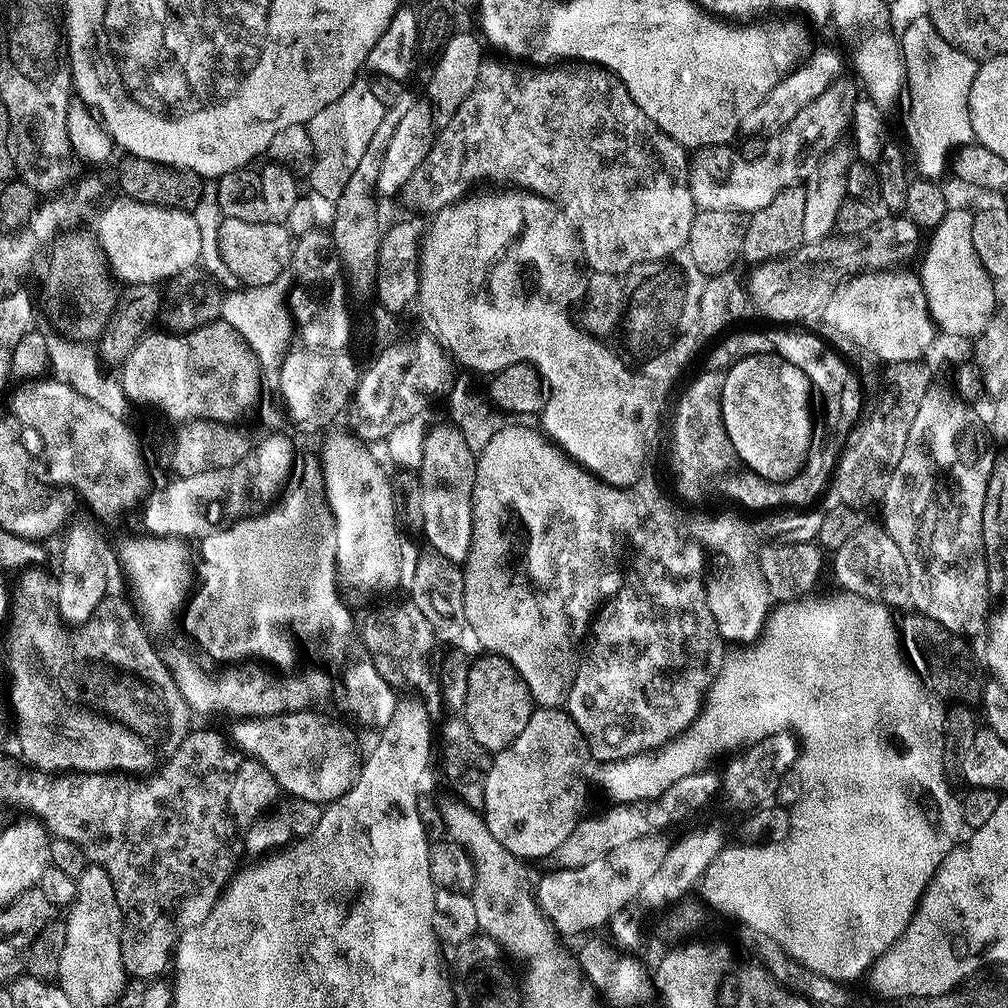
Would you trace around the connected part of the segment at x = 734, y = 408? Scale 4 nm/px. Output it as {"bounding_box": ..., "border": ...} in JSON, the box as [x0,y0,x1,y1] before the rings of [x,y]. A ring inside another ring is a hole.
{"bounding_box":[719,352,814,479],"border":[[[770,352],[741,355],[726,373],[719,423],[724,426],[722,432],[731,444],[731,451],[748,470],[764,479],[791,479],[813,451],[814,389],[807,374]]]}

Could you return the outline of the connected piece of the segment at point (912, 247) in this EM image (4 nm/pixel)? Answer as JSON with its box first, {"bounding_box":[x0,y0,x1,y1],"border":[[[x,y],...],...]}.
{"bounding_box":[746,218,922,326],"border":[[[907,218],[896,220],[893,224],[877,223],[876,227],[871,228],[868,232],[863,232],[861,236],[842,236],[833,235],[829,239],[825,239],[820,243],[813,243],[811,246],[804,246],[795,254],[789,255],[787,258],[778,260],[769,260],[763,264],[755,265],[751,269],[748,280],[746,276],[746,289],[748,298],[753,309],[756,308],[768,320],[780,320],[781,325],[792,326],[798,321],[804,320],[807,316],[812,316],[820,307],[823,309],[825,305],[833,299],[832,291],[839,289],[849,278],[869,270],[892,270],[903,260],[908,260],[921,247],[922,238],[921,229],[916,227],[915,222]]]}

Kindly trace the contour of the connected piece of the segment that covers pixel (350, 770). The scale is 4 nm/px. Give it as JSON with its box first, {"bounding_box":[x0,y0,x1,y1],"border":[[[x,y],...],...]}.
{"bounding_box":[230,710,358,806],"border":[[[313,710],[283,712],[277,716],[258,716],[240,718],[235,721],[230,740],[245,756],[252,756],[261,766],[276,779],[276,787],[286,791],[289,797],[306,802],[327,806],[334,800],[340,800],[352,788],[358,771],[358,756],[348,745],[344,732],[336,724],[331,724],[324,716]]]}

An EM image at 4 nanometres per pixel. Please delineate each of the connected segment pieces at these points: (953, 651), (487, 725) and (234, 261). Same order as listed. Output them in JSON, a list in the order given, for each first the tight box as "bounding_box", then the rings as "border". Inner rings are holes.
[{"bounding_box":[898,612,982,704],"border":[[[917,612],[907,613],[898,622],[901,637],[901,648],[908,664],[915,670],[916,676],[923,682],[925,691],[935,697],[950,698],[966,704],[979,701],[982,691],[980,682],[976,682],[969,662],[967,639],[954,635],[952,631],[939,626],[932,618],[926,618]]]},{"bounding_box":[462,654,534,754],"border":[[[480,654],[476,661],[468,664],[468,681],[466,682],[466,698],[462,715],[470,726],[470,734],[484,747],[489,754],[501,752],[530,722],[530,714],[534,711],[534,701],[526,682],[514,670],[510,662],[500,656]]]},{"bounding_box":[218,217,294,288],"border":[[[223,217],[218,231],[218,248],[229,277],[237,276],[248,288],[266,286],[289,267],[294,240],[283,223],[241,222]]]}]

